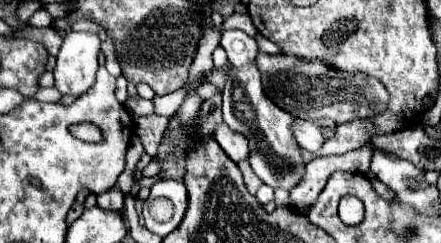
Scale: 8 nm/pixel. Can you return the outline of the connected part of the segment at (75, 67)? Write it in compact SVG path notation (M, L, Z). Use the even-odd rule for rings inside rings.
M70 30L58 52L54 68L56 88L62 94L84 94L96 78L100 54L100 38L94 32Z

